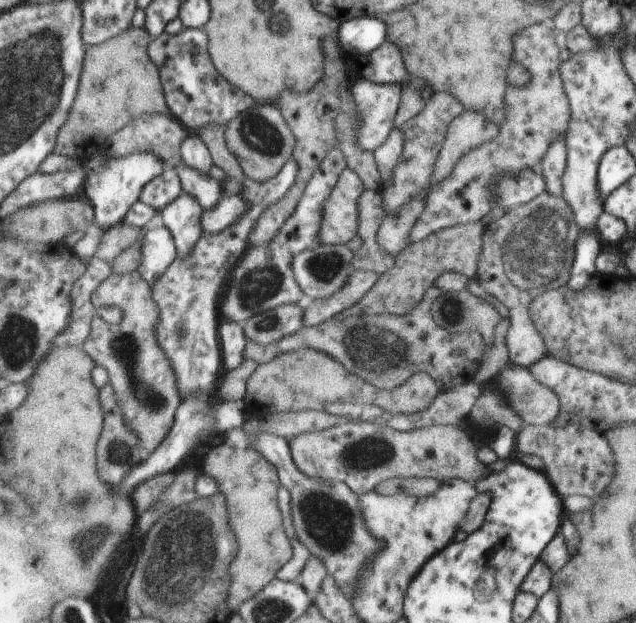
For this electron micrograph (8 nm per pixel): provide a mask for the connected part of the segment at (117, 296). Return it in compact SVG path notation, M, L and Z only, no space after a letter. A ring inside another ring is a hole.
M139 271L125 274L113 272L96 288L91 300L96 309L118 307L123 317L119 324L110 324L103 320L102 316L96 315L92 322L92 332L82 348L95 361L95 365L108 370L109 384L112 384L112 388L116 388L116 396L124 408L128 428L132 428L132 432L140 436L140 446L145 452L154 452L156 448L163 446L164 440L171 434L176 424L176 415L179 414L180 406L184 402L184 398L180 396L180 388L176 386L176 372L174 366L170 364L167 349L160 348L160 340L156 336L158 334L156 328L160 326L160 306L156 304L155 293L152 292L152 286L147 278Z

